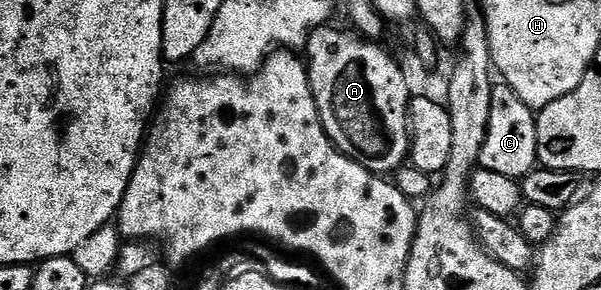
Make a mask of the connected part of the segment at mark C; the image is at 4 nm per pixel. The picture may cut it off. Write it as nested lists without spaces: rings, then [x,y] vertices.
[[[507,86],[493,89],[491,122],[487,126],[487,138],[483,142],[480,167],[486,172],[503,174],[520,182],[537,163],[537,118],[534,109],[527,107]]]

